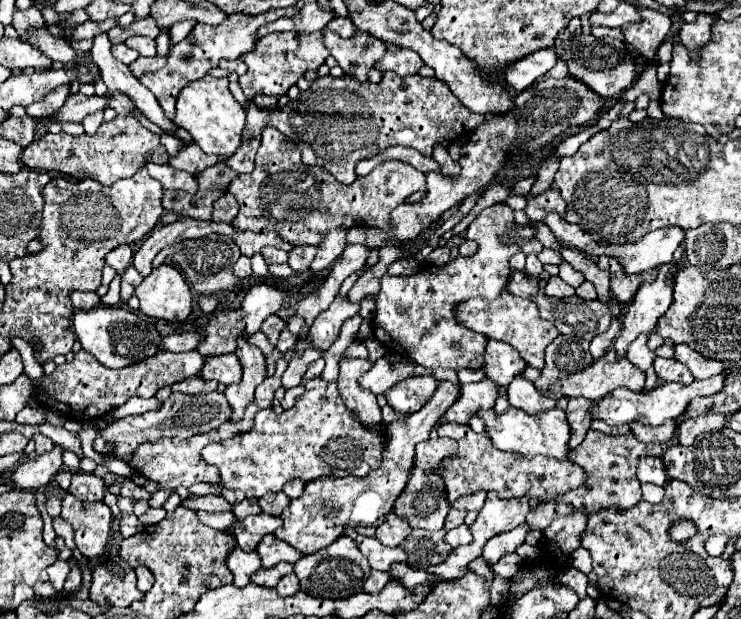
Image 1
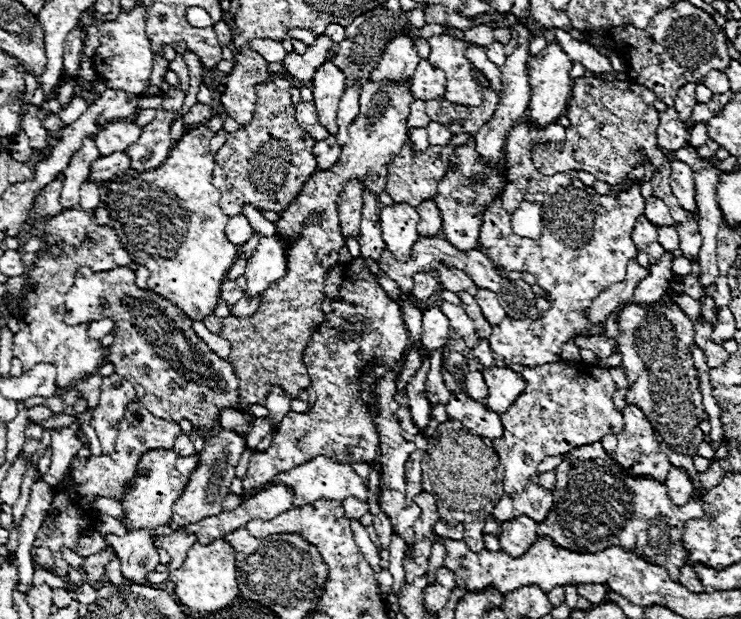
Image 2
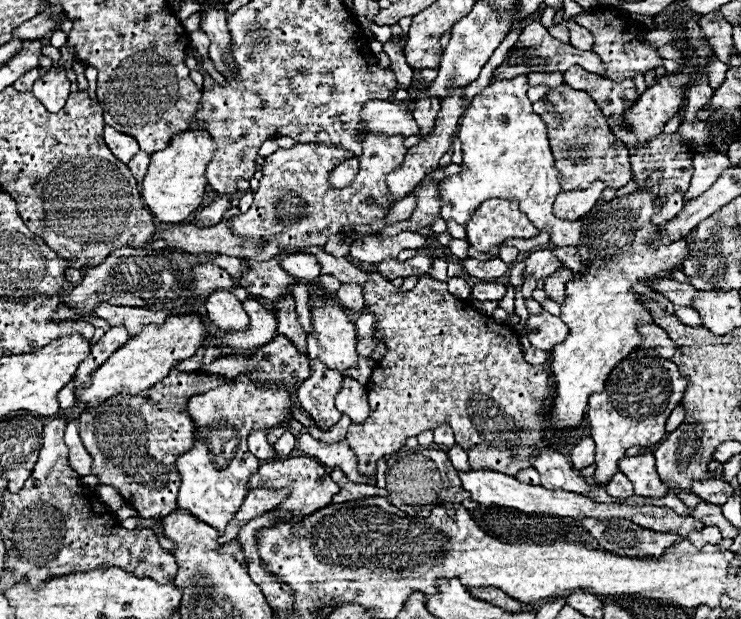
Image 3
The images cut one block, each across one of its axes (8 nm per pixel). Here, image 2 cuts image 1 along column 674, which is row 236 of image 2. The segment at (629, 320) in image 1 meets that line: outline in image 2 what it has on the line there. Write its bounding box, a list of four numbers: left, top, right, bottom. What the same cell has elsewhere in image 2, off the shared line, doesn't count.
[246,236,286,298]

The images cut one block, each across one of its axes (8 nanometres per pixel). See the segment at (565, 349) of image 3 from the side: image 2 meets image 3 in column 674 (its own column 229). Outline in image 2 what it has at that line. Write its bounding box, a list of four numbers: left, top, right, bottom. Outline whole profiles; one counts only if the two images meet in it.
[104,116,238,320]

